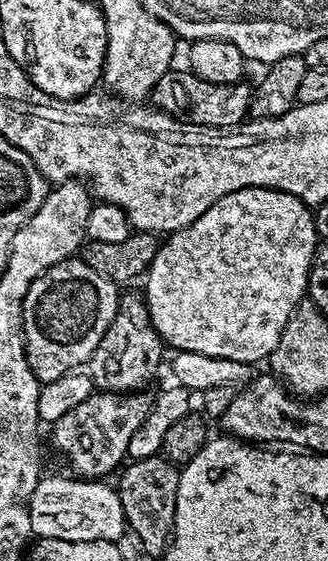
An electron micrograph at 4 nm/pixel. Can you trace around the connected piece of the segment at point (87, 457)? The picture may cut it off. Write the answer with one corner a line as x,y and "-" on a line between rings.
94,391
93,395
79,402
75,410
67,410
63,418
52,421
53,444
69,459
68,471
74,477
86,480
105,478
108,472
116,473
122,467
129,455
131,438
135,430
139,430
143,418
147,418
151,403
151,396
145,392
129,395

